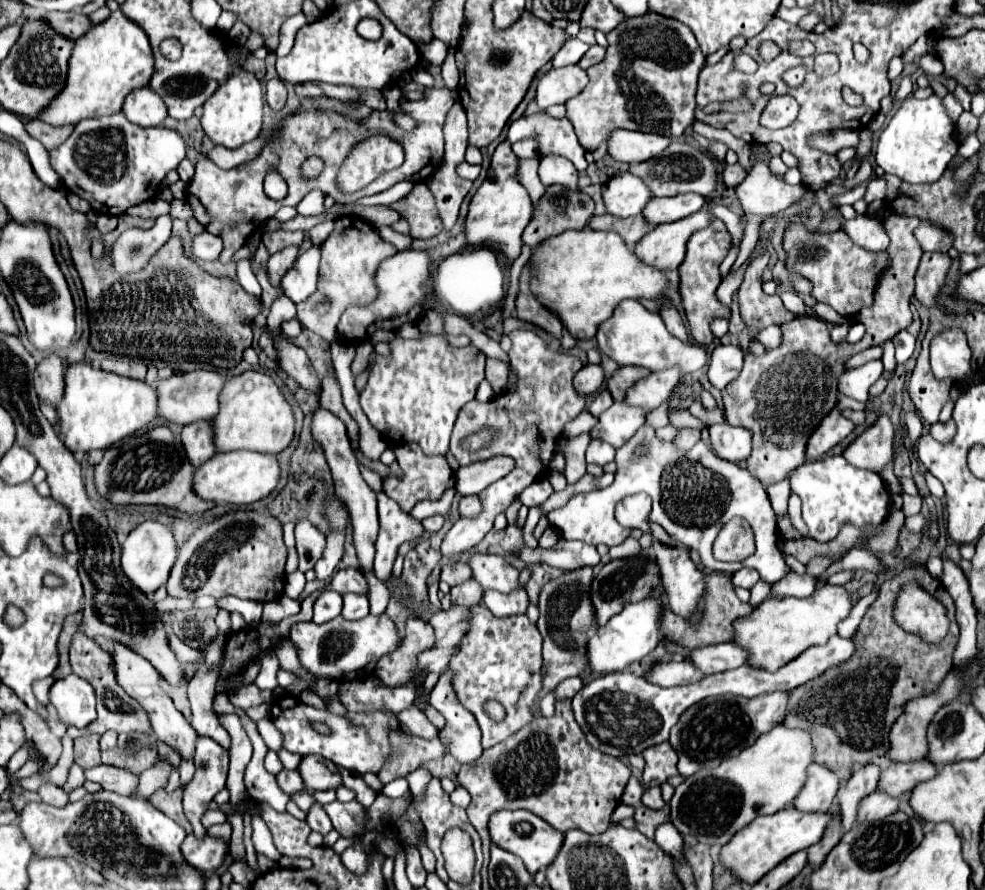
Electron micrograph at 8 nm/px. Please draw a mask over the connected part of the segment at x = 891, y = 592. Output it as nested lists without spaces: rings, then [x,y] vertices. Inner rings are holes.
[[[909,566],[899,576],[887,580],[879,588],[879,598],[867,610],[857,634],[853,636],[857,652],[849,664],[825,672],[817,680],[795,688],[789,696],[789,708],[785,716],[787,728],[805,728],[813,736],[817,748],[817,762],[841,770],[853,770],[855,764],[869,764],[873,758],[883,758],[889,744],[889,730],[901,716],[905,704],[927,692],[933,692],[947,672],[953,668],[953,652],[959,642],[959,626],[955,622],[955,606],[943,584],[929,576],[923,566]],[[909,582],[921,584],[935,600],[947,608],[949,632],[945,640],[937,644],[925,642],[921,636],[905,632],[893,618],[893,604],[901,588]]]

